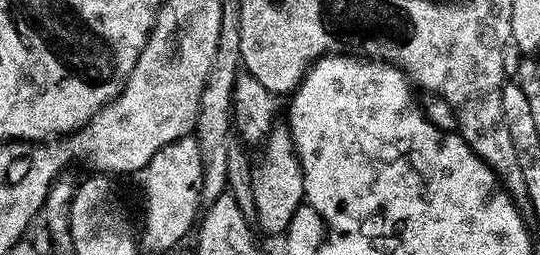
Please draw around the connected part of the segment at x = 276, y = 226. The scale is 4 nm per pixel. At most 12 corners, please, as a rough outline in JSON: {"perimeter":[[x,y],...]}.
{"perimeter":[[290,129],[272,130],[251,174],[260,228],[287,233],[305,202]]}

